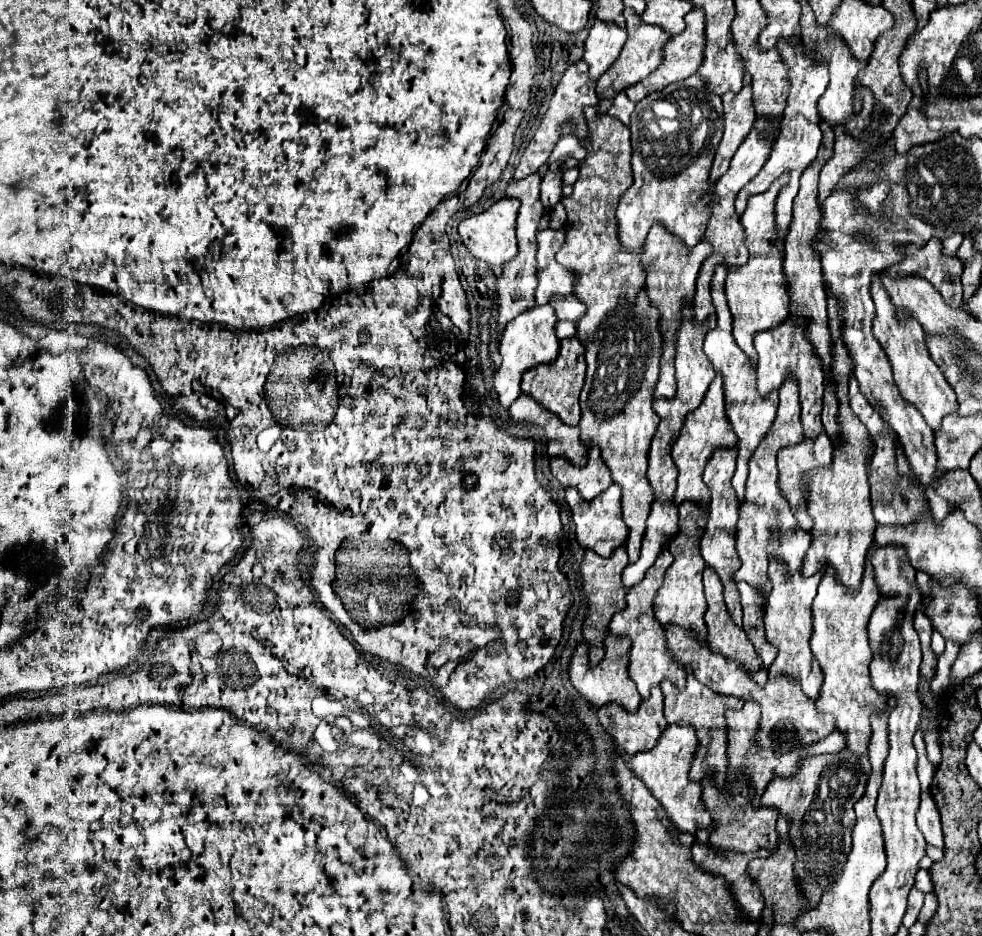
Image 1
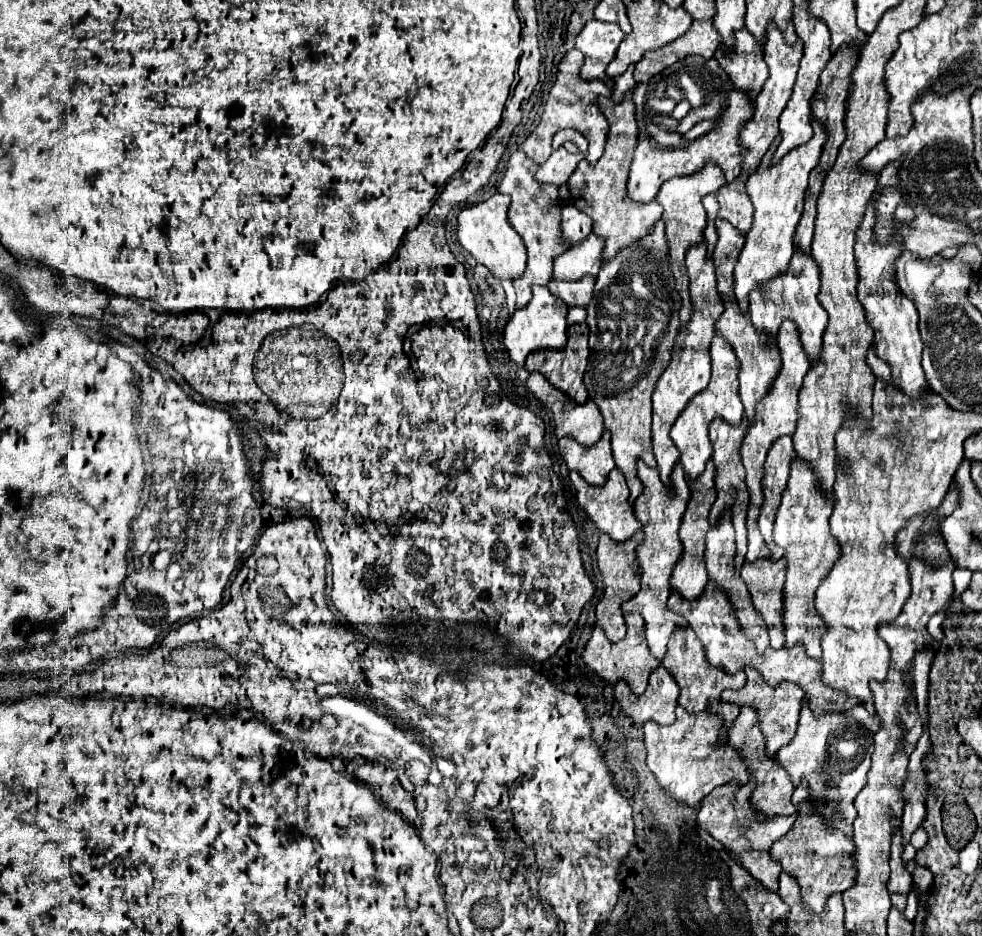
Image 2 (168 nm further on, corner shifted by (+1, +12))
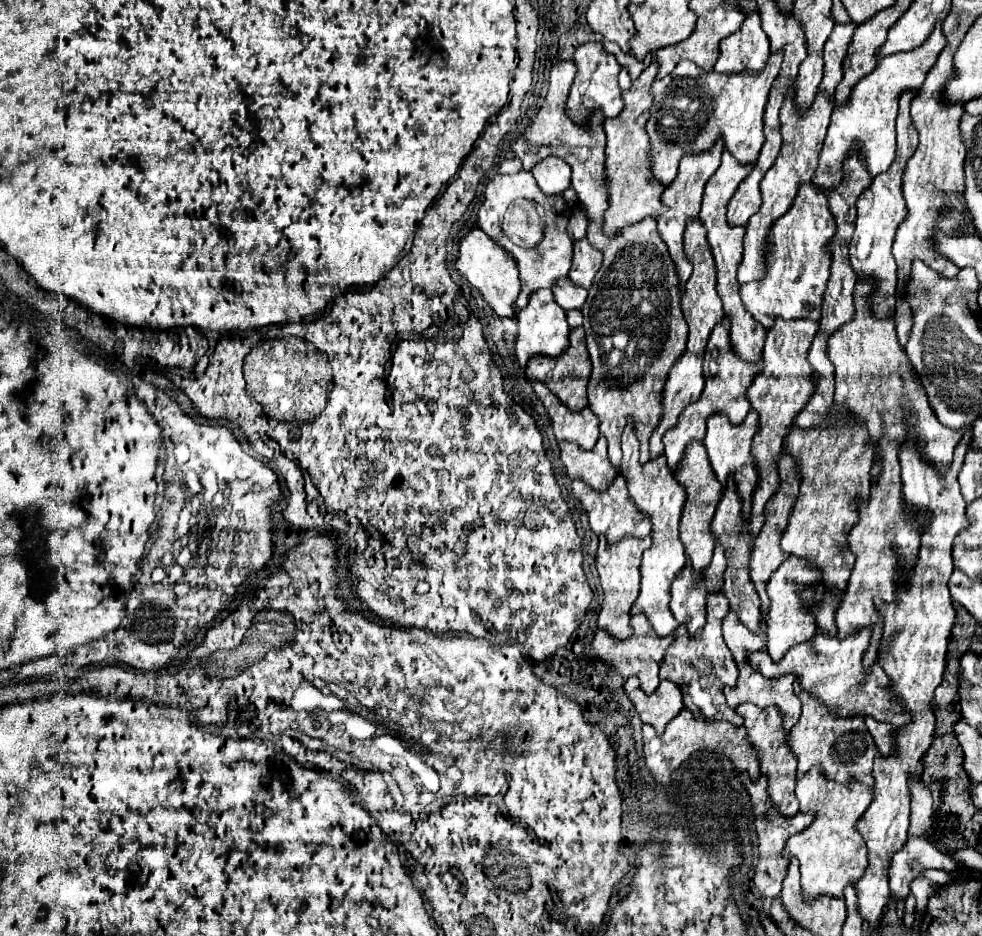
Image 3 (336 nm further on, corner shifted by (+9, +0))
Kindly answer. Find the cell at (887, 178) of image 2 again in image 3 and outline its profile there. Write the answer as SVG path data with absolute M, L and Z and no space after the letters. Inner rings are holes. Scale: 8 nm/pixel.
M909 90L903 92L899 96L899 116L897 116L897 156L895 162L889 166L887 172L879 174L873 178L871 186L861 192L859 200L857 200L857 224L855 224L855 234L853 240L849 244L849 256L851 256L851 264L853 270L859 274L869 274L875 278L875 292L869 298L869 304L873 308L873 314L877 318L891 318L893 316L893 308L897 304L897 264L895 258L891 254L891 244L893 244L893 236L899 228L899 224L905 220L907 216L907 208L905 208L905 200L903 200L903 192L901 192L901 180L903 180L903 172L907 166L907 160L913 156L913 152L917 150L919 144L919 136L917 130L913 128L911 116L909 116L909 104L913 100L913 96L917 96L919 90Z

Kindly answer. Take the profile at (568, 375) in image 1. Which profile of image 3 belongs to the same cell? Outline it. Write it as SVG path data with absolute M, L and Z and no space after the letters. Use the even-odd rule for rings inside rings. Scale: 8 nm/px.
M573 328L569 340L571 340L569 348L565 350L565 354L555 358L555 362L553 362L553 358L547 358L547 356L531 358L527 364L527 376L529 376L529 380L541 380L541 382L549 384L549 388L553 388L553 392L559 396L559 400L565 406L569 406L573 412L577 412L587 406L587 382L591 376L591 368L589 368L589 352L587 352L587 344L585 344L583 328Z

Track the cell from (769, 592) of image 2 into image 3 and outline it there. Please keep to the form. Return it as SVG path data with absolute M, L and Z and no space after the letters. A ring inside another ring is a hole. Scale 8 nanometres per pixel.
M789 556L779 570L771 576L769 584L767 584L767 594L771 598L771 610L765 614L767 618L767 652L769 656L777 662L783 658L783 654L795 646L801 644L805 640L811 640L815 636L815 628L813 628L813 616L809 616L809 608L805 608L805 600L799 598L801 588L817 588L817 592L821 586L821 572L817 572L817 568L813 568L813 564L809 564L809 560L805 558L797 558L797 556Z

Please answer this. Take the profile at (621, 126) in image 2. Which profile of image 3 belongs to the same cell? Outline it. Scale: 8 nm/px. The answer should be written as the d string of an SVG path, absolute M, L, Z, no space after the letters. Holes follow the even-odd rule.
M649 64L643 74L633 80L631 88L623 92L625 108L617 118L609 118L603 122L607 134L607 180L609 180L609 208L605 210L603 232L607 236L615 236L617 230L643 220L645 216L661 216L665 206L661 204L661 194L665 190L663 184L653 180L649 168L649 136L645 130L645 122L649 118L649 108L653 106L651 86L657 76L657 64Z

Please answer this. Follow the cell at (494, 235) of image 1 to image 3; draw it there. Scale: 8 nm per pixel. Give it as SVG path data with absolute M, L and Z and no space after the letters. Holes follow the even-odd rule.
M473 228L459 244L459 260L457 270L467 278L471 286L475 286L485 302L495 310L501 318L515 318L515 300L519 296L519 272L515 260L497 246L481 228Z

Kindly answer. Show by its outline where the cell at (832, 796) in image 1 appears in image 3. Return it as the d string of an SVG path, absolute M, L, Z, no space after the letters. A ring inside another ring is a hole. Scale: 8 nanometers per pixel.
M795 684L795 692L803 702L803 712L799 722L791 728L791 750L795 752L799 760L797 778L805 776L811 766L821 766L825 776L831 780L847 784L849 780L857 780L861 784L873 786L873 758L875 758L875 742L865 726L863 716L835 716L835 712L829 712L821 700L813 700L801 684Z

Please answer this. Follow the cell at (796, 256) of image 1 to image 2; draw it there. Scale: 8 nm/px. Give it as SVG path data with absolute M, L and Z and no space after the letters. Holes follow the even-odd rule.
M849 46L849 48L841 48L839 52L833 54L833 58L829 60L829 64L825 66L825 72L821 74L821 80L817 84L817 92L813 96L813 116L815 120L823 126L825 134L827 134L827 140L825 140L825 146L823 146L823 152L821 152L821 158L819 158L819 164L811 170L809 174L809 186L807 186L807 192L805 192L805 208L803 208L803 216L797 224L797 230L795 230L795 238L793 238L793 244L795 248L799 248L801 252L809 254L809 248L811 248L811 240L813 240L813 222L815 222L815 202L817 202L817 196L821 192L821 186L823 186L823 178L825 174L829 172L829 168L833 166L835 158L837 158L837 152L839 152L839 146L843 144L845 140L845 126L843 126L843 118L845 118L845 98L847 98L847 90L851 86L851 80L849 80L849 74L853 72L855 68L855 62L857 62L857 48Z

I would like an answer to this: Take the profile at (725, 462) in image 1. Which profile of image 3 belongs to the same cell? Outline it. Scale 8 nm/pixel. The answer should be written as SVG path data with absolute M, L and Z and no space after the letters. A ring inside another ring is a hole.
M717 412L713 416L709 416L707 420L707 436L705 436L705 448L707 448L707 454L709 454L709 460L711 460L711 466L717 474L717 480L727 482L729 476L735 478L737 482L737 488L739 488L739 494L743 498L743 516L749 516L751 512L751 504L753 504L753 492L759 484L759 470L757 470L757 464L753 460L753 454L751 454L751 444L753 444L753 436L757 432L757 412L749 412L749 416L739 424L739 426L733 426L729 424L729 418L723 414L723 412Z

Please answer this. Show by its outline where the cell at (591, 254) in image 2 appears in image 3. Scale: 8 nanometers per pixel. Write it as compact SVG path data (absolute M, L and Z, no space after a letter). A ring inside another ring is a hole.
M587 238L575 240L575 252L573 252L573 266L569 270L569 280L581 288L589 288L593 276L597 274L601 266L601 252L589 244Z

